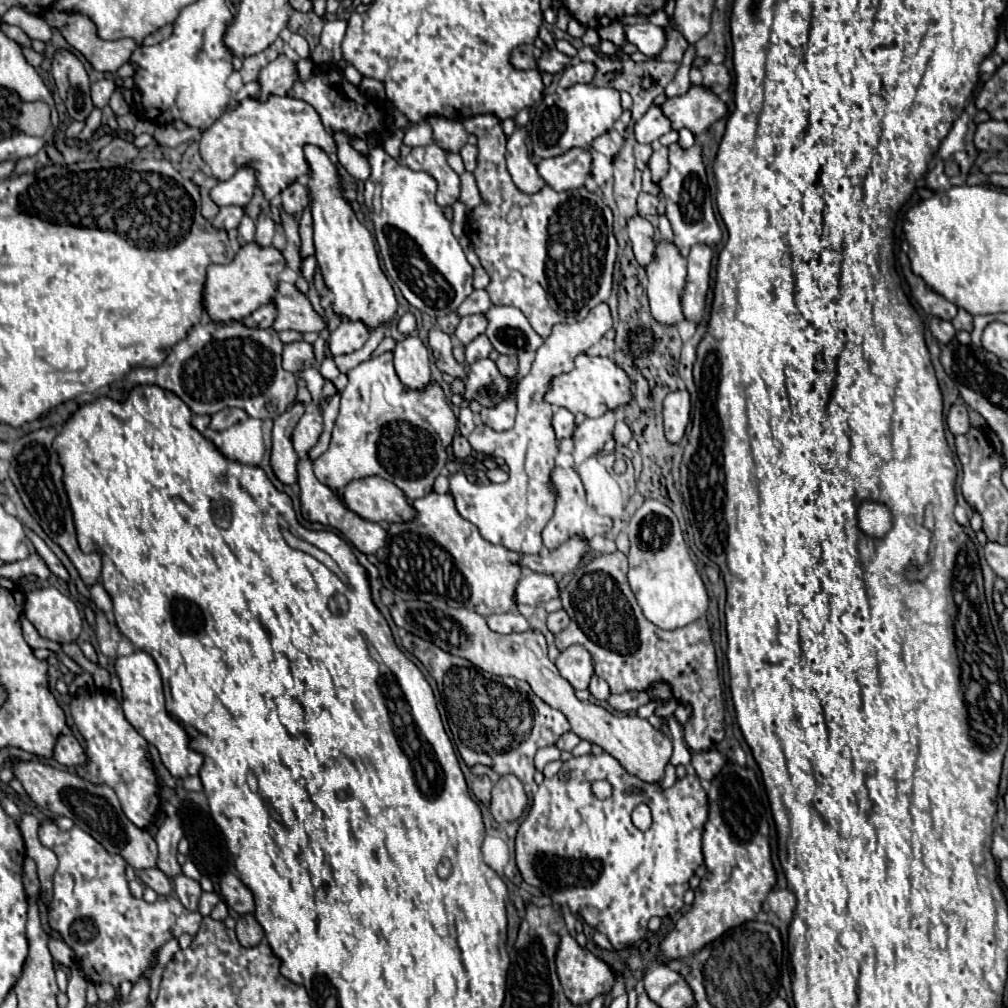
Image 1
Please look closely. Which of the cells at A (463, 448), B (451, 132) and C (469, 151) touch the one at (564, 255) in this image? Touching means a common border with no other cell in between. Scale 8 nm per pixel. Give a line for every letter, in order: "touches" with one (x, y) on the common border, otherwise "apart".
A: apart
B: touches (464, 127)
C: touches (476, 157)

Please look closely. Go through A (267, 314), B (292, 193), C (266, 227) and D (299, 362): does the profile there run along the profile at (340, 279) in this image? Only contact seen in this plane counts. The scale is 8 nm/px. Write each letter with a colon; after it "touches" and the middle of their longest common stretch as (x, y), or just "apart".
A: apart
B: touches (309, 197)
C: apart
D: apart

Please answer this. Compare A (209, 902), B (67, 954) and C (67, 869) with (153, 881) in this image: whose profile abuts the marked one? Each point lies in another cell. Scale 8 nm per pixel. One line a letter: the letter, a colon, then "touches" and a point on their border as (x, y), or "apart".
A: apart
B: apart
C: touches (165, 895)

